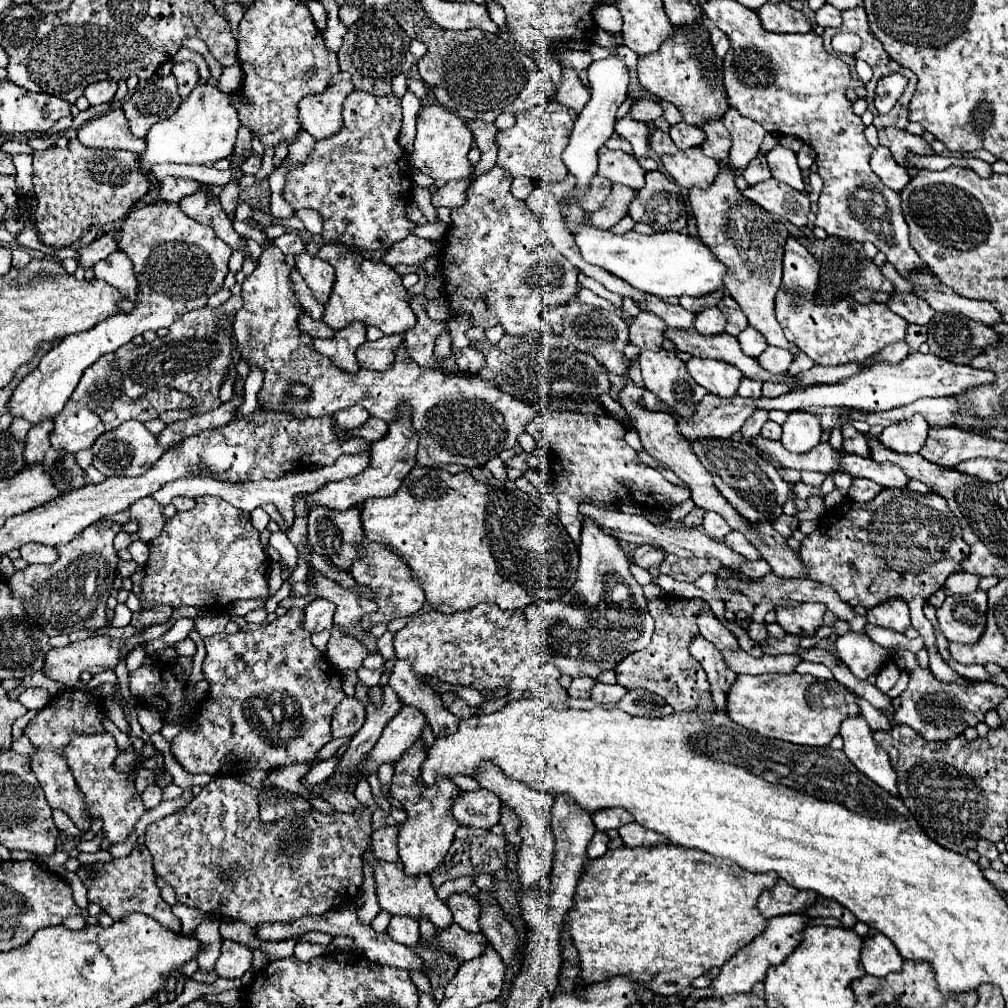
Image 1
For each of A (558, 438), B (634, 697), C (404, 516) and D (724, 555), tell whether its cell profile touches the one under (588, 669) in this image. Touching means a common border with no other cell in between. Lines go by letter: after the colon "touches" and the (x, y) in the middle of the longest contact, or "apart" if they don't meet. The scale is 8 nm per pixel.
A: touches (580, 533)
B: apart
C: touches (566, 592)
D: touches (600, 527)

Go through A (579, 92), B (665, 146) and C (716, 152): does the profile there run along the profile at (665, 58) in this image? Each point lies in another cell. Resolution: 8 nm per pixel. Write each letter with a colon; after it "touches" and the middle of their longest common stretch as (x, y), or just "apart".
A: apart
B: apart
C: touches (709, 120)

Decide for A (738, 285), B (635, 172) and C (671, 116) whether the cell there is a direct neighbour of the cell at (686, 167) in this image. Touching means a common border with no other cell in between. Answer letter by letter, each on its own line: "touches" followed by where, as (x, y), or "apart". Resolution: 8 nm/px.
A: touches (712, 181)
B: apart
C: apart

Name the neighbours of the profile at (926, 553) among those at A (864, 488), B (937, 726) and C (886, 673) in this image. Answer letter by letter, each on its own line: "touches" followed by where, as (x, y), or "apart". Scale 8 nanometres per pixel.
A: touches (867, 500)
B: touches (947, 682)
C: apart

